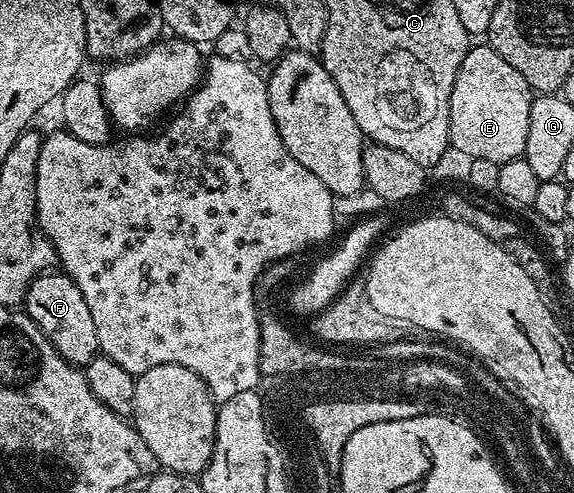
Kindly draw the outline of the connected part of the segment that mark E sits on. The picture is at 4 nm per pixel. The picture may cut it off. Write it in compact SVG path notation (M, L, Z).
M474 44L467 51L463 63L459 63L459 71L455 75L455 83L451 87L449 100L449 143L455 150L466 153L466 158L491 159L496 165L522 156L527 147L527 127L531 119L531 103L535 93L529 88L527 79L499 55L492 45Z

